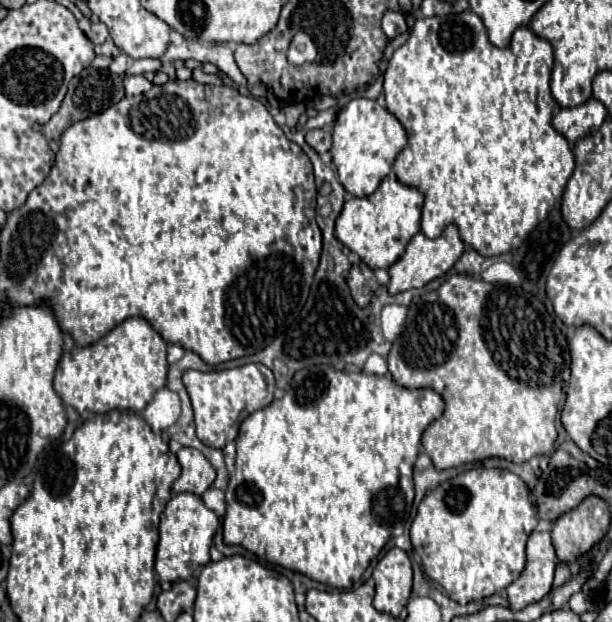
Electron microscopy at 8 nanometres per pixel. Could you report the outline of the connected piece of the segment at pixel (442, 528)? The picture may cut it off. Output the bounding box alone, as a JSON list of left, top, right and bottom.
[410,468,536,604]

